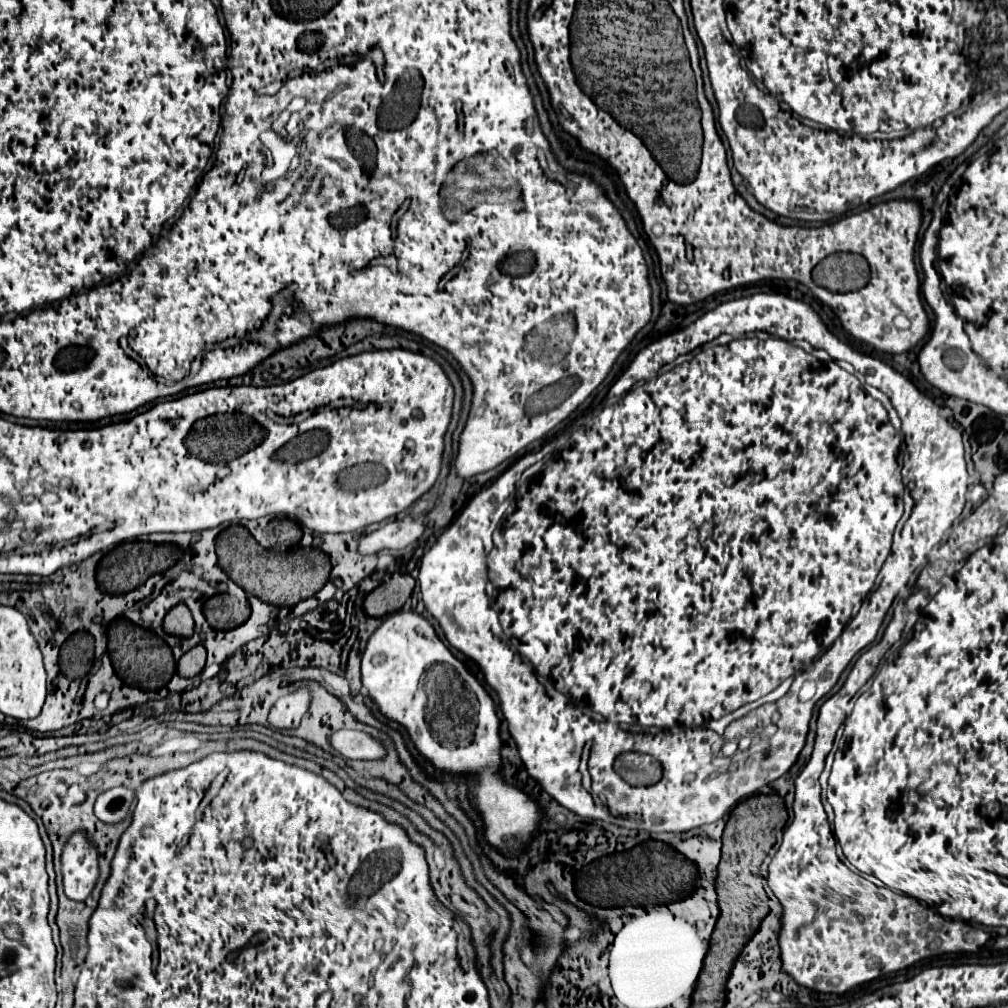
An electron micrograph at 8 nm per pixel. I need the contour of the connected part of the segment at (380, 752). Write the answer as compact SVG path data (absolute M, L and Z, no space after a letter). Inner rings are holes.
M340 730L329 736L330 743L346 759L380 759L386 755L380 741L356 730Z

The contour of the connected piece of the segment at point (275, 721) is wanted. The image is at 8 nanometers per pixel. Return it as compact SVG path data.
M300 689L294 691L288 697L282 697L276 701L276 705L270 709L270 725L274 725L276 729L294 729L300 725L302 715L306 713L306 705L308 705L308 691Z

